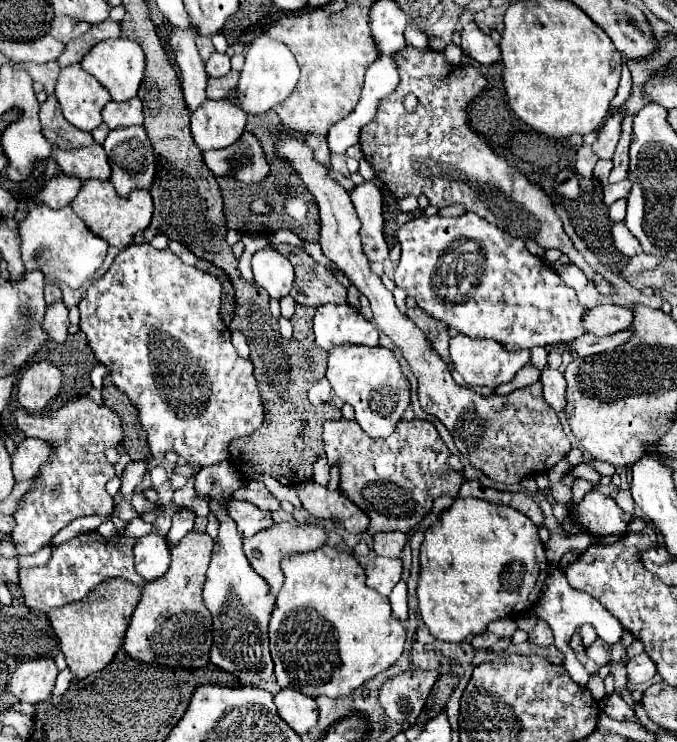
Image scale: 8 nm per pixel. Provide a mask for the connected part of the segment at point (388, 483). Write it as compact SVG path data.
M337 420L337 422L327 422L323 426L323 442L325 442L325 456L329 458L331 464L339 462L341 464L341 484L339 490L353 500L369 518L369 534L377 532L409 532L415 528L429 512L433 506L435 498L441 496L451 496L457 498L457 492L463 484L463 474L457 470L451 470L447 466L449 450L445 442L439 438L435 426L427 420L401 420L395 428L393 434L387 438L369 438L357 424L357 420Z

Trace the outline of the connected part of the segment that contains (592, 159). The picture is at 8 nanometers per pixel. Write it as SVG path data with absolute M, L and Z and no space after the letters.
M583 146L579 152L577 152L577 164L575 164L575 168L577 168L577 172L581 174L581 176L587 176L587 178L591 178L593 176L593 166L597 164L599 158L594 154L593 150L591 150L591 146Z

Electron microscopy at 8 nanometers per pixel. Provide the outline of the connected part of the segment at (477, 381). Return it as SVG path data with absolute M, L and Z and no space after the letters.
M457 334L457 336L453 336L449 340L449 352L451 352L451 362L453 362L455 370L463 376L463 380L469 386L489 386L489 388L497 388L499 384L509 382L529 362L529 350L507 352L495 340L487 340L487 338L467 338L463 334Z

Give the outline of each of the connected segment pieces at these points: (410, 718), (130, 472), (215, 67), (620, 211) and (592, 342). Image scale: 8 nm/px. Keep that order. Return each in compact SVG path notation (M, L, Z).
M405 670L391 676L379 688L379 704L391 720L415 724L437 678L437 670Z
M141 460L141 462L131 462L125 468L125 488L121 488L125 498L129 498L135 492L135 488L141 484L141 480L143 480L143 476L147 472L147 464L149 464L147 460L145 462Z
M215 52L215 54L207 60L205 70L207 70L207 74L213 76L213 78L221 78L221 76L225 76L225 74L231 70L229 56L227 56L227 54L219 54L219 52Z
M617 200L609 206L609 218L613 222L621 222L625 220L625 206L627 206L627 200Z
M631 330L617 332L617 334L611 334L607 338L599 338L599 336L593 336L593 334L585 334L585 336L577 338L577 340L573 340L569 344L569 348L575 354L579 354L579 356L591 356L591 354L599 354L599 352L617 348L619 344L625 344L629 338L631 338Z

